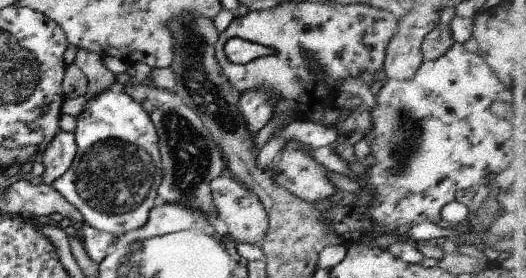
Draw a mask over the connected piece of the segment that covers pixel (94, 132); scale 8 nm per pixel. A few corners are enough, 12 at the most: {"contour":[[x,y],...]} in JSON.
{"contour":[[118,86],[75,118],[50,185],[115,235],[146,223],[162,179],[155,127]]}

